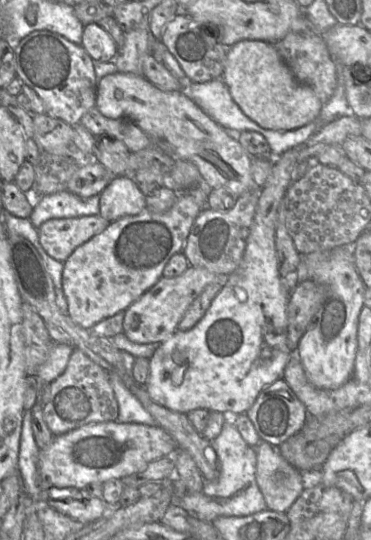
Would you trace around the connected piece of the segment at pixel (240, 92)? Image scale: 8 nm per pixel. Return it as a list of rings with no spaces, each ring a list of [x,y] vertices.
[[[242,40],[235,43],[226,53],[221,80],[241,111],[263,129],[297,129],[315,121],[321,112],[322,103],[314,90],[300,83],[275,45],[265,41]]]

